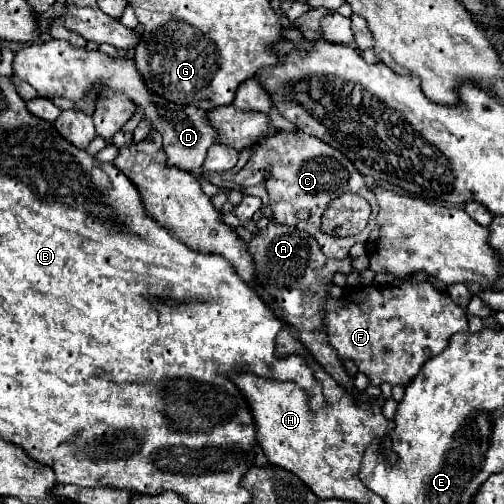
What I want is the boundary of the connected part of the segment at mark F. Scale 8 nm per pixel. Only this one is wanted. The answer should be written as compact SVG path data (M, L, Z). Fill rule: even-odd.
M404 280L400 286L364 286L346 298L328 298L324 304L324 328L338 358L354 360L358 370L370 378L370 384L380 386L382 382L388 382L390 386L408 386L426 360L434 358L448 346L452 334L468 332L468 318L466 312L456 306L446 292L436 290L430 282L414 284Z

